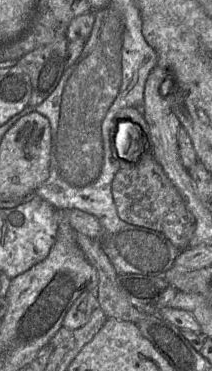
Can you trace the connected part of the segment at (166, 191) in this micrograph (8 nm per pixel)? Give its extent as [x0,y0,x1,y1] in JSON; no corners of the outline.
[112,150,196,251]

